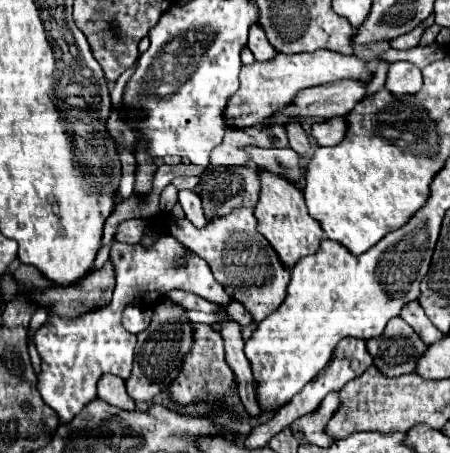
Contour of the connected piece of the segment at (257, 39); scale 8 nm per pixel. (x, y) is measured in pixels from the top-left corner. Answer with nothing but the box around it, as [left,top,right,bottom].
[248,26,278,62]

